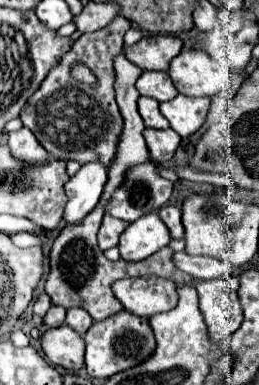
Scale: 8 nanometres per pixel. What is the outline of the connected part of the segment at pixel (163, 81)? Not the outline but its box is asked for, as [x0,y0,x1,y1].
[136,71,178,101]

